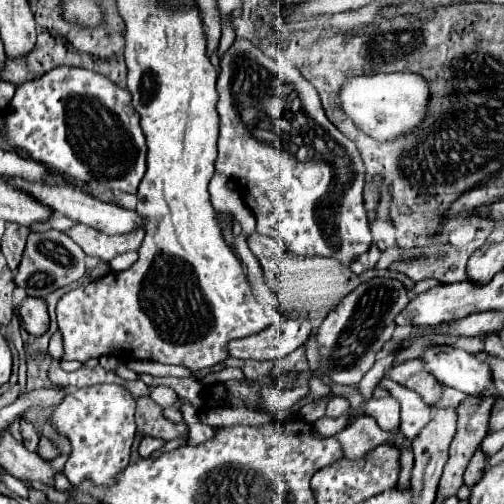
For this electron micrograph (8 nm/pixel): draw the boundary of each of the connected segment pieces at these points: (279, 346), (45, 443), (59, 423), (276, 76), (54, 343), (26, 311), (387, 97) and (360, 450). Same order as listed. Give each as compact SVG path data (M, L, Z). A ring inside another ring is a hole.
M287 319L285 323L271 325L257 335L229 341L225 351L229 353L229 357L237 357L237 359L285 357L309 339L311 329L313 325L309 319ZM253 355L271 355L271 357L253 357Z
M43 435L39 439L39 453L41 453L43 459L55 459L55 457L59 457L59 449L55 447L55 443L51 439L43 437Z
M91 385L91 387L81 387L65 395L61 405L53 411L53 425L61 435L67 435L71 441L71 457L65 465L65 475L67 479L77 485L83 479L91 479L93 483L113 483L113 475L117 471L123 471L129 463L129 451L135 439L135 399L133 395L119 385Z
M235 39L231 49L221 59L221 75L217 79L217 91L219 91L219 101L217 101L217 113L219 113L219 141L217 141L217 149L219 149L219 155L217 155L217 161L215 161L215 169L219 173L225 173L229 179L235 179L237 193L241 195L243 203L249 207L249 211L253 213L253 217L257 221L257 233L273 237L273 239L281 239L285 243L287 251L293 253L293 255L323 255L323 257L333 257L333 259L341 261L343 265L349 265L359 255L367 253L371 249L371 245L373 245L369 219L367 219L367 211L365 211L365 203L363 203L363 187L365 187L367 171L365 171L365 165L361 161L361 155L359 155L355 143L349 141L325 117L325 111L321 107L321 101L319 101L319 95L317 95L315 87L309 81L305 81L295 67L291 67L291 65L277 65L273 59L265 57L249 41Z
M59 331L51 337L49 355L51 355L55 361L61 361L61 357L63 357L63 341L61 341L61 333L59 333Z
M25 297L19 303L19 319L23 323L23 329L29 335L33 335L33 337L45 335L49 329L49 313L47 313L45 299Z
M391 73L391 75L367 75L353 77L341 89L341 101L345 115L367 135L377 141L393 141L409 133L425 117L429 99L429 87L425 79L415 73Z
M357 417L351 425L347 425L335 437L345 447L347 459L359 459L359 457L363 457L363 453L367 453L367 451L375 449L377 445L381 445L385 441L391 441L391 439L397 439L397 443L403 449L411 445L403 435L395 435L391 431L379 429L375 419L371 419L371 417Z

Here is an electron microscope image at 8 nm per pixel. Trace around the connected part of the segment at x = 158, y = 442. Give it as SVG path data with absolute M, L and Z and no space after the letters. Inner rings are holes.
M145 435L143 439L141 439L141 443L139 443L139 455L141 457L151 457L151 453L153 451L157 451L157 449L161 449L163 447L163 443L165 443L165 439L159 439L159 437L149 437L149 435Z

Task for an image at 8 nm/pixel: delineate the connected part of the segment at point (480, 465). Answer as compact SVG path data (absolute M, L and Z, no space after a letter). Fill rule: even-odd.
M479 451L477 455L473 455L473 459L469 461L469 467L465 471L465 485L467 487L473 487L475 483L481 481L483 473L487 469L487 461L485 461L485 455Z

